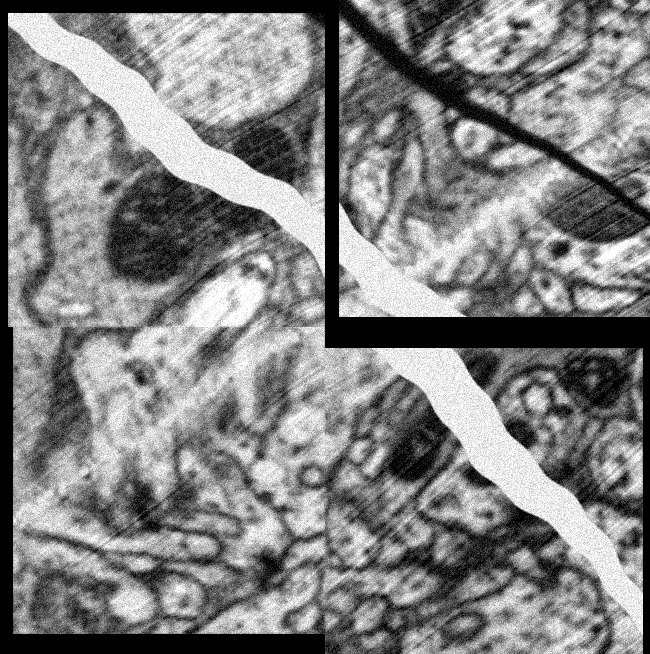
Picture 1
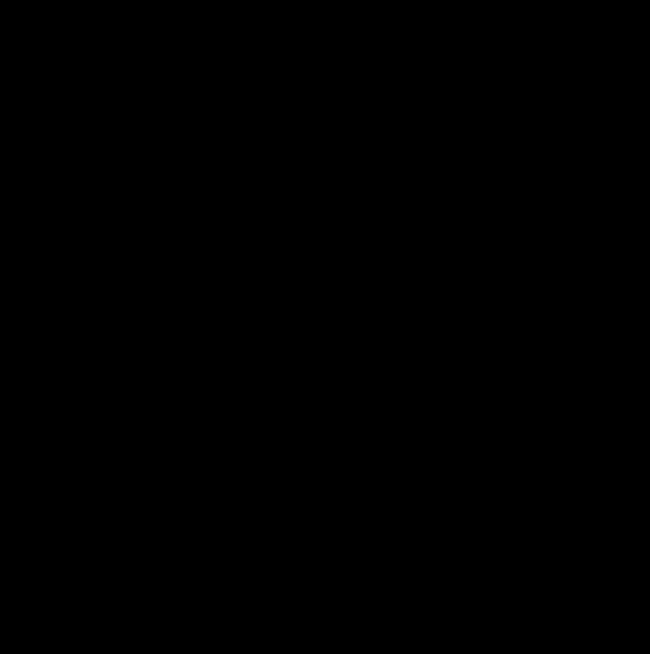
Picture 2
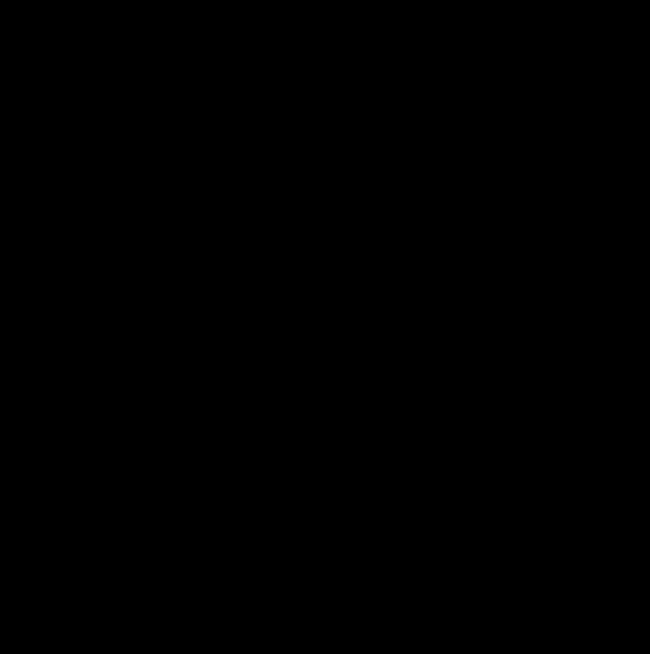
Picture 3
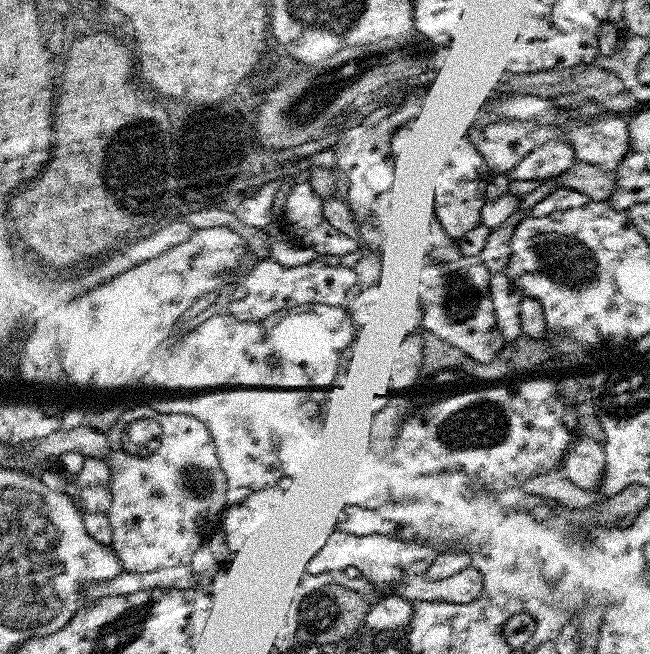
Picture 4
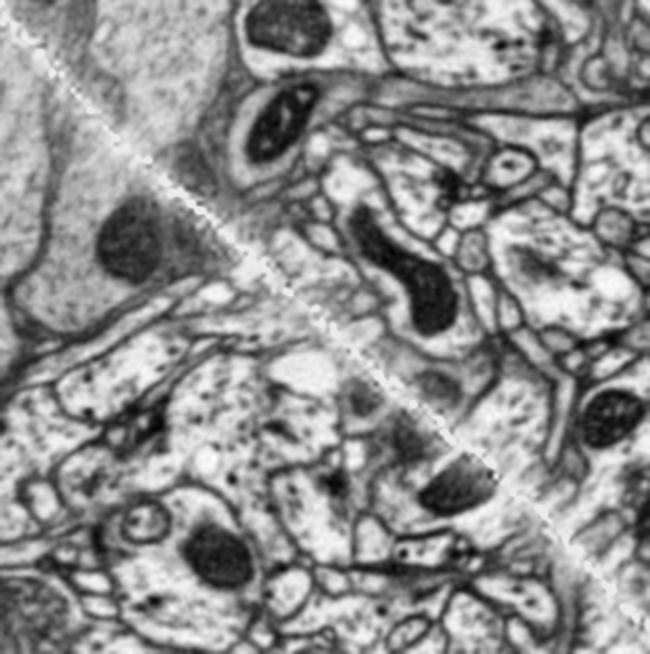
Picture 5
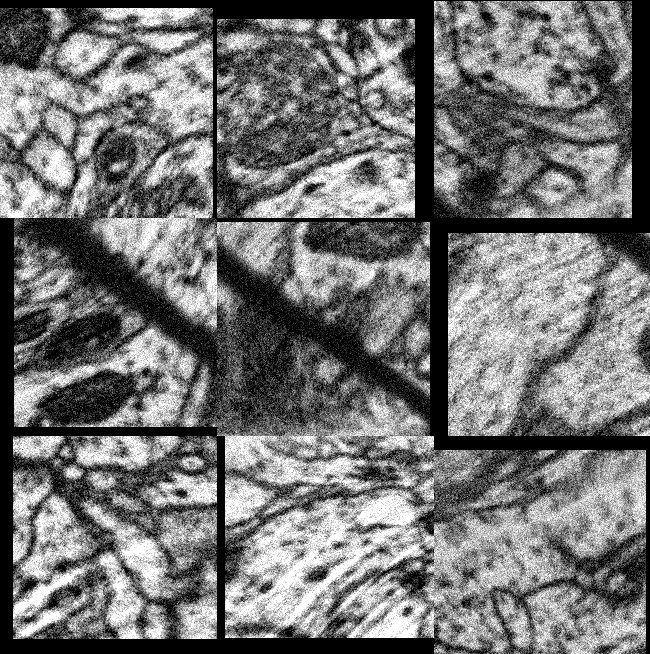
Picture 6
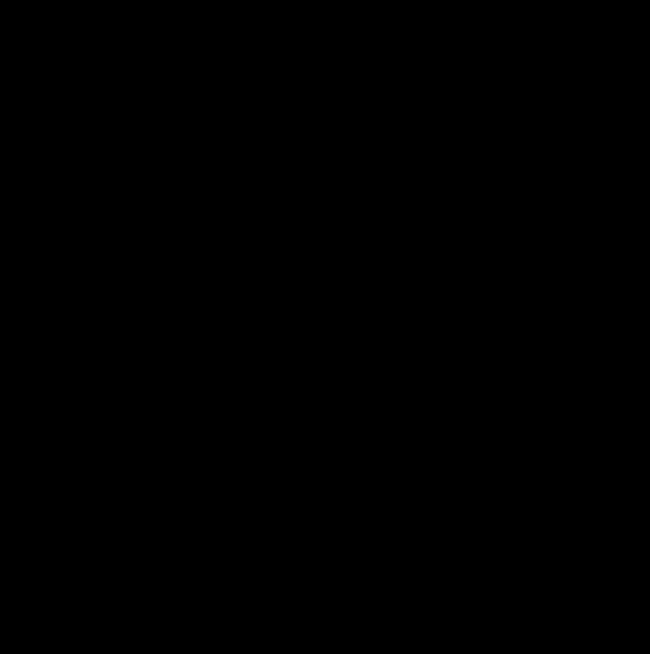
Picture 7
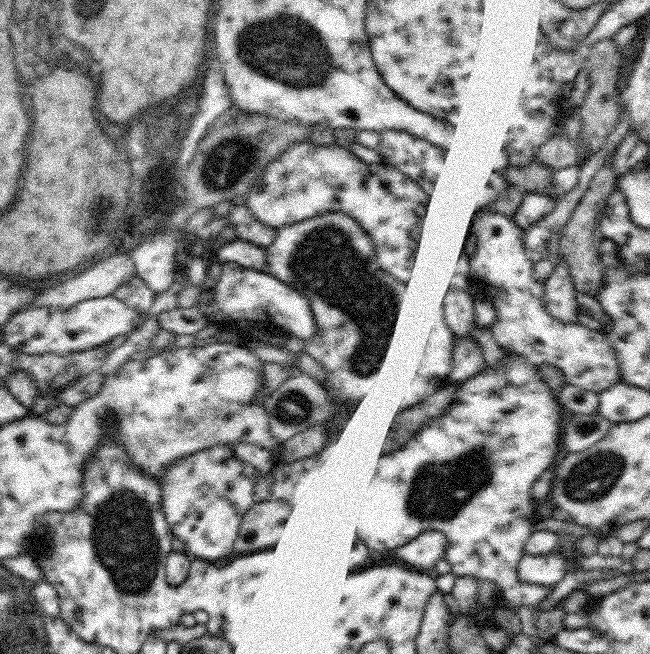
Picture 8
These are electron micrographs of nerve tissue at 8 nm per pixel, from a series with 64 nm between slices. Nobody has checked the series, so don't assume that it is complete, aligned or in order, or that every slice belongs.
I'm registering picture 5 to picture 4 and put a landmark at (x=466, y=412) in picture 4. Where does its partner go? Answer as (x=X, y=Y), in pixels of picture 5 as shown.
(x=456, y=472)

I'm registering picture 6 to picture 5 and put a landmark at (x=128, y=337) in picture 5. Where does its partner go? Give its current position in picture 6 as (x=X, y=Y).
(x=614, y=459)

